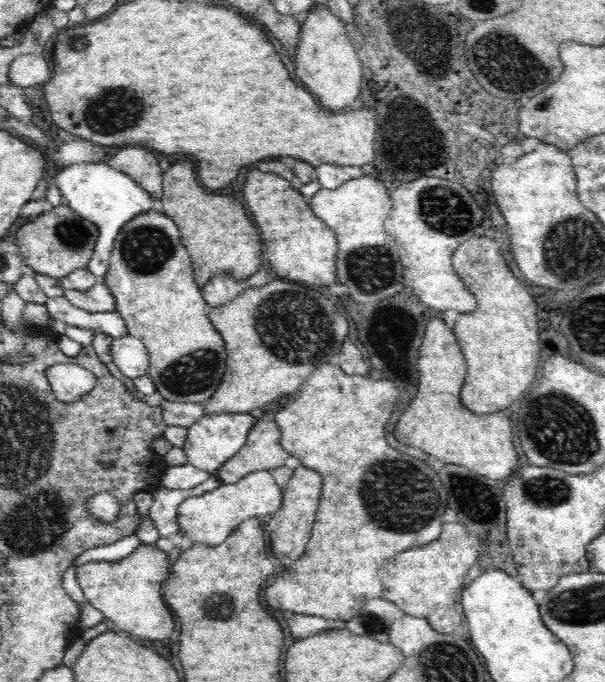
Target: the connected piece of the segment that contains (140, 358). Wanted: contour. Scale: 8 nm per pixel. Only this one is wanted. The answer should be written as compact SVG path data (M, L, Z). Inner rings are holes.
M128 334L115 338L111 344L111 355L115 365L131 379L147 374L149 354L146 345Z

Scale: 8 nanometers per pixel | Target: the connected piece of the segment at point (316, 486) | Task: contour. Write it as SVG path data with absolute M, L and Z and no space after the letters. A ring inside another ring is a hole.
M303 465L296 468L284 487L280 508L266 524L265 531L270 536L273 554L286 566L294 564L306 548L315 521L322 485L322 477L315 470Z

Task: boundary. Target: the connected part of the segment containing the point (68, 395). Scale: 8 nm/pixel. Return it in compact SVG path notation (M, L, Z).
M53 364L45 370L45 375L56 397L66 403L78 400L95 385L94 375L75 364Z

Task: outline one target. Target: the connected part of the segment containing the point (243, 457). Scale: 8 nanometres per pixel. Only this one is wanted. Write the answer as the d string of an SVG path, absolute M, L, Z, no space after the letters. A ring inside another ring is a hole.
M269 416L252 426L242 450L224 462L216 476L222 485L236 484L248 474L284 466L289 456L281 443L280 425Z

